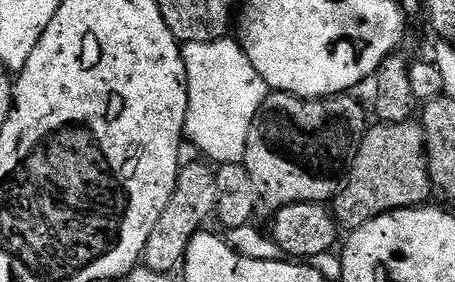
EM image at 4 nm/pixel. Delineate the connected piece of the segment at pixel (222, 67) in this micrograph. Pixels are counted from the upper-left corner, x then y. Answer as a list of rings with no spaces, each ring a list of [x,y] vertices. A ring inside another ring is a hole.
[[[233,38],[186,44],[181,49],[181,57],[185,63],[189,91],[184,139],[195,145],[198,153],[214,165],[242,163],[247,150],[247,134],[251,134],[255,114],[259,114],[259,106],[263,106],[267,95],[263,78],[259,78],[259,70],[251,66],[251,58],[247,58],[240,43]]]

